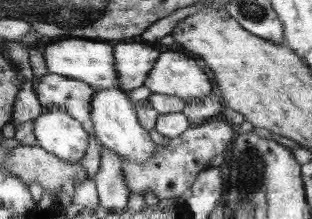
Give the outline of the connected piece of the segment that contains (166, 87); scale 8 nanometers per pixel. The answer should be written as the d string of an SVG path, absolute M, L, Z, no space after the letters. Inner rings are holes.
M176 48L162 49L145 86L154 94L176 96L185 103L212 92L210 76Z

